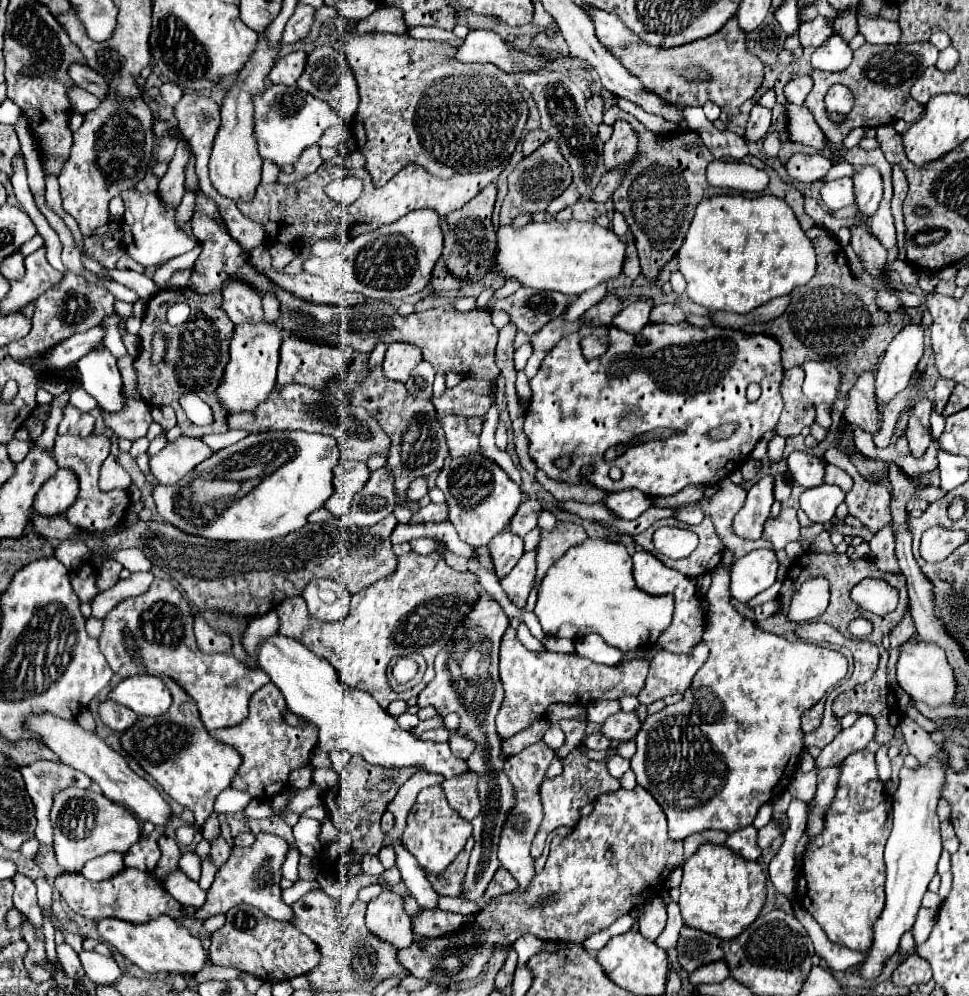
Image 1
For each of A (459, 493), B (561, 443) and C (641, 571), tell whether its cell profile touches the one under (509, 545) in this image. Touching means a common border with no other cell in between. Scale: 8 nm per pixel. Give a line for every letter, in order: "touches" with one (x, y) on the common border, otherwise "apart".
A: touches (495, 535)
B: apart
C: apart

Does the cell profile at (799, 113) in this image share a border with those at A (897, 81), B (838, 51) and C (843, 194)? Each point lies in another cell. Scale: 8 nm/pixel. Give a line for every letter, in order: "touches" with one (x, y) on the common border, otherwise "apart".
A: touches (816, 120)
B: apart
C: apart

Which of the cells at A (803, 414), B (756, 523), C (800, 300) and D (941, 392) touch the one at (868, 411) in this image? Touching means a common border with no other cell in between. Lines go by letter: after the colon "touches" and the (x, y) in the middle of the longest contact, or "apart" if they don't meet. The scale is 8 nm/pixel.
A: apart
B: apart
C: touches (857, 379)
D: apart

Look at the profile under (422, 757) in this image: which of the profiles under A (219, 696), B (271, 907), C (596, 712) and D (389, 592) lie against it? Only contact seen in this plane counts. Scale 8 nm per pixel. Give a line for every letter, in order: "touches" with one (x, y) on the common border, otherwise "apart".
A: touches (266, 673)
B: apart
C: apart
D: touches (333, 668)

